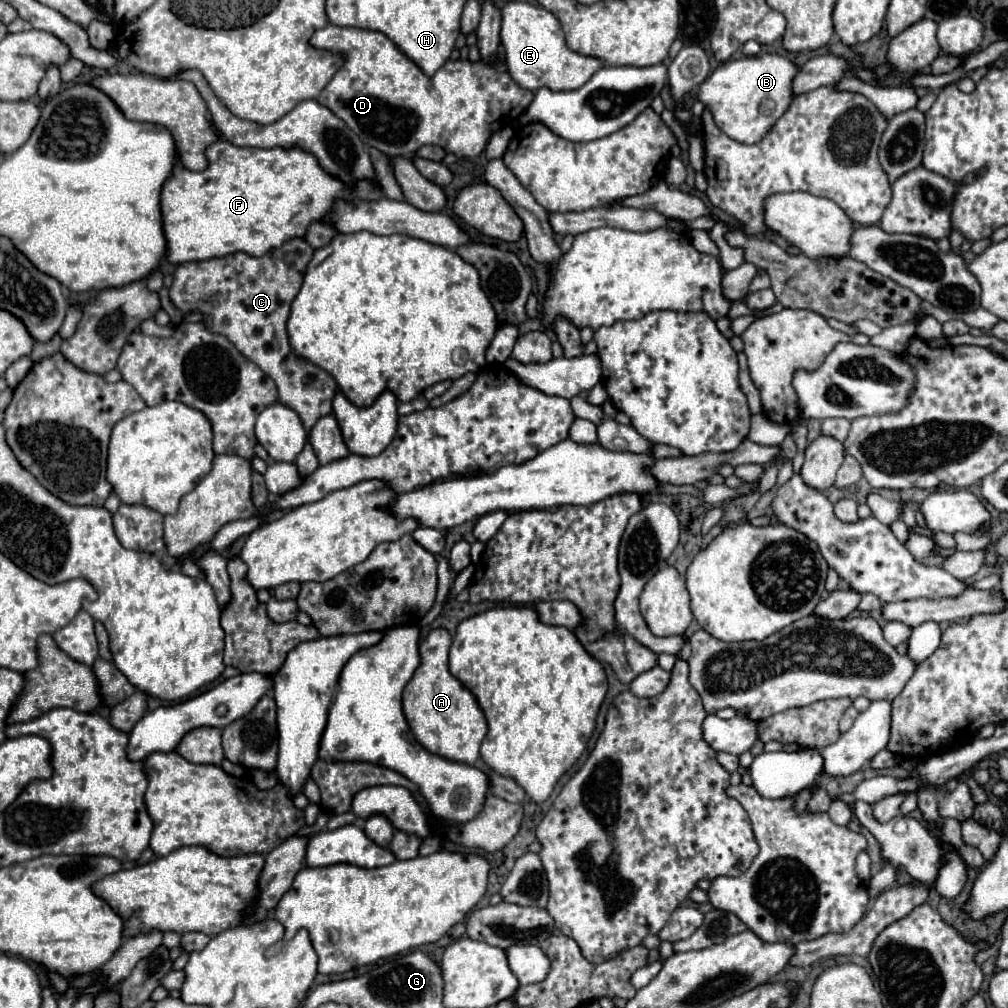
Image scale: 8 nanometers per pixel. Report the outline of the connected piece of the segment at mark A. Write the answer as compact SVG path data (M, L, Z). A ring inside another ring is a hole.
M433 629L419 645L421 665L413 679L403 689L403 713L415 739L435 755L451 761L475 765L479 759L481 741L487 735L485 715L473 693L451 675L447 655L451 649L451 635L447 629Z

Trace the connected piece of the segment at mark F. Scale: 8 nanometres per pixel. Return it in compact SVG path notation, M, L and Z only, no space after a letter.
M225 139L215 141L209 149L207 149L207 159L209 159L209 167L201 173L189 171L181 165L175 165L173 175L165 181L163 191L161 191L161 213L163 213L163 229L165 229L165 237L167 237L167 259L171 263L187 263L187 261L205 261L205 259L213 259L213 257L225 257L237 251L243 251L247 255L253 257L261 257L271 249L281 247L283 243L287 243L289 239L297 239L297 237L305 237L307 229L311 223L325 219L325 215L329 215L329 207L333 207L333 203L337 199L381 199L383 197L383 189L377 183L377 187L369 187L369 183L361 183L357 181L357 191L349 191L349 187L345 187L345 183L341 183L341 179L333 179L333 175L329 175L315 159L315 155L303 151L301 147L273 147L273 149L255 149L255 147L237 147Z

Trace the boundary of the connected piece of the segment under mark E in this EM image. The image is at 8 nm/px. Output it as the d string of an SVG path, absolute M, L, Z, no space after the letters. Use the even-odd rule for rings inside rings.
M509 1L501 9L501 15L501 43L505 47L505 63L509 75L523 89L537 91L541 87L549 87L551 91L573 91L585 85L593 77L593 71L603 67L601 59L571 51L565 45L565 35L559 27L557 17L545 11L543 7L535 7L521 1Z

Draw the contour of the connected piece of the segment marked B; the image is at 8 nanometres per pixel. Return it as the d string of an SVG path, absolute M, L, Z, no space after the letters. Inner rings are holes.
M777 53L731 59L721 63L713 75L699 85L697 99L709 105L713 119L723 133L739 143L753 145L759 143L769 133L769 127L773 127L789 109L789 103L793 101L793 83L789 83L789 79L793 79L793 75L797 75L797 65Z

